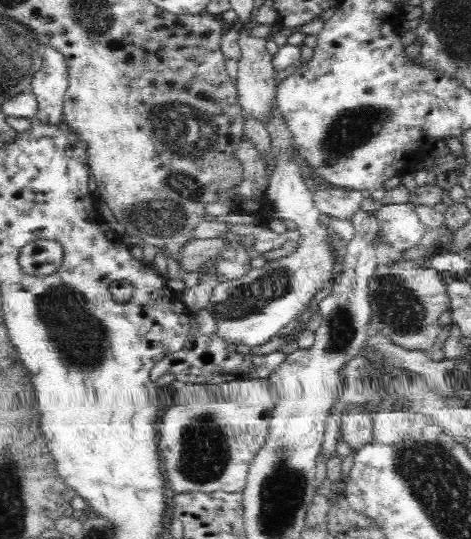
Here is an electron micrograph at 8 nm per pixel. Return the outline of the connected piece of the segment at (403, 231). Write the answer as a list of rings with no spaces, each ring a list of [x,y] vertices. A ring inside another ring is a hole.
[[[410,202],[383,204],[376,212],[376,217],[385,244],[399,249],[412,247],[427,228],[418,219],[414,205]]]

